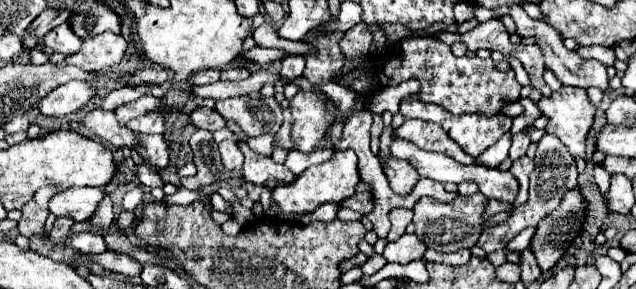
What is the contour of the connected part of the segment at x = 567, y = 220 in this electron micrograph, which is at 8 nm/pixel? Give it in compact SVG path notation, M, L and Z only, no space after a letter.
M573 188L563 196L561 204L553 212L539 220L529 250L535 254L543 272L549 272L563 258L569 244L581 232L587 212L585 208L587 200L581 196L579 188Z

